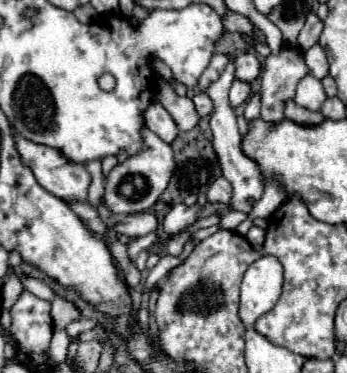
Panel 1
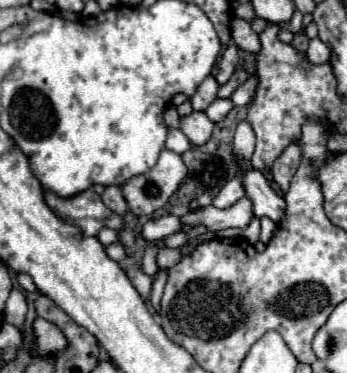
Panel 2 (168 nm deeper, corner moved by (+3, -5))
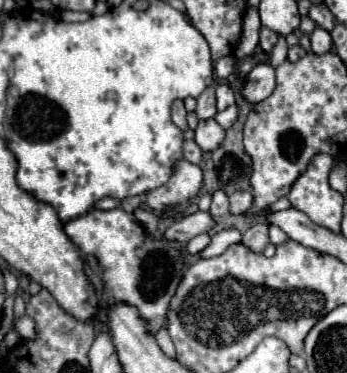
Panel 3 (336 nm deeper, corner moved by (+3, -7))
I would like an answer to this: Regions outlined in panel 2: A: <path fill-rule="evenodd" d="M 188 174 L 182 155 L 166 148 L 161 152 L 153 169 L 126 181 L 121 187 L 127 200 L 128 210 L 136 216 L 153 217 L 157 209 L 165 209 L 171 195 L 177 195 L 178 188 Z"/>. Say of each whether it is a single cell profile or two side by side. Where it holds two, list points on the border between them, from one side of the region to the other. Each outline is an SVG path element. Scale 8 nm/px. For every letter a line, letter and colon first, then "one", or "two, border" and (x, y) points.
A: one

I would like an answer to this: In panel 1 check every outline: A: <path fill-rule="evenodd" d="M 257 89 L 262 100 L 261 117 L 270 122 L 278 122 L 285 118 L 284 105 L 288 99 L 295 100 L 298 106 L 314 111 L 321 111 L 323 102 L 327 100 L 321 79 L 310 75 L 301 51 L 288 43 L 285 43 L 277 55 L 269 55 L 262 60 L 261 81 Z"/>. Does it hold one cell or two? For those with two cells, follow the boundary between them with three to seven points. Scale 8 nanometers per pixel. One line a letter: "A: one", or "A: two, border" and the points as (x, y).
A: two, border (309, 73), (306, 73), (297, 82), (293, 98)

